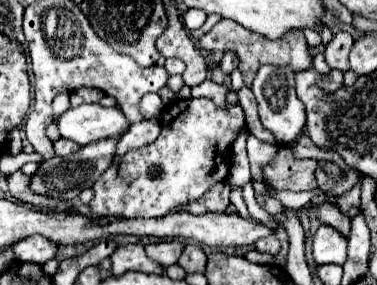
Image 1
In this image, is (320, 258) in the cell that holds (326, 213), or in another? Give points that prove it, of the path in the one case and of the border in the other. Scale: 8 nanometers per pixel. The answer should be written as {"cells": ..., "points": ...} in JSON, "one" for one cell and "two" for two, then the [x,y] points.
{"cells":"two","points":[[323,225],[331,226],[334,230],[337,230],[340,234],[342,234],[342,236],[347,237]]}

